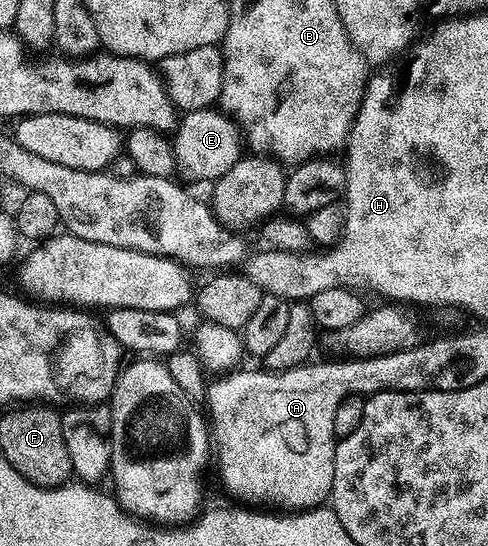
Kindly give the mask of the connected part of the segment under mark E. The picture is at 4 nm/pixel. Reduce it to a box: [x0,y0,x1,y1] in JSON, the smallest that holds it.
[173,108,243,183]

